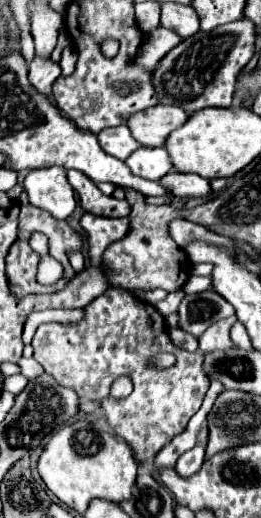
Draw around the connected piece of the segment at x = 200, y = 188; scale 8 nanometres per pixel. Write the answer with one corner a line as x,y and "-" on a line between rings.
173,171
165,175
159,183
177,197
209,197
211,195
209,181
191,173

